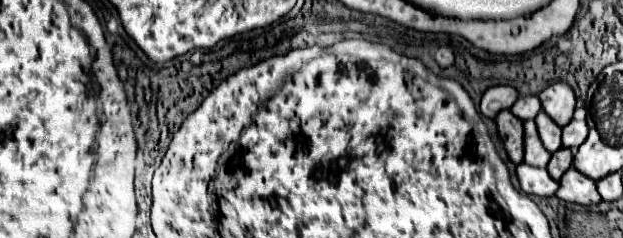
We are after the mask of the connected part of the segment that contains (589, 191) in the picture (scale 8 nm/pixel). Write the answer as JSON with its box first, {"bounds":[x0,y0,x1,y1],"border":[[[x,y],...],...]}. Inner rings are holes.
{"bounds":[557,167,601,205],"border":[[[571,167],[559,181],[557,197],[567,203],[579,203],[579,205],[593,205],[601,201],[601,195],[597,191],[597,185],[587,175],[581,175],[575,167]]]}

